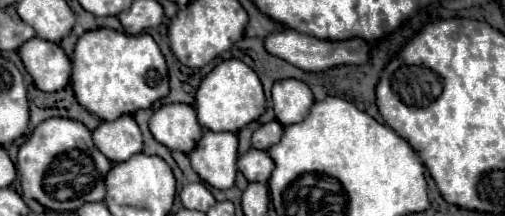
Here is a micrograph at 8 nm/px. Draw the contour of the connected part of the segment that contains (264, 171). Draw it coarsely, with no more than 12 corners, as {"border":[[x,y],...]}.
{"border":[[250,149],[238,157],[248,181],[268,183],[274,161],[266,151]]}

